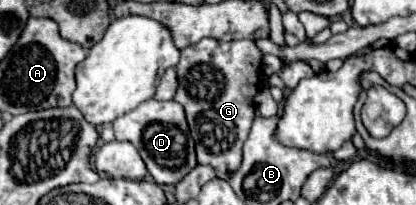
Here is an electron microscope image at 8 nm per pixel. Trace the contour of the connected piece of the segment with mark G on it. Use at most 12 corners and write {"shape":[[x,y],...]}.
{"shape":[[253,40],[181,50],[173,100],[199,164],[235,172],[255,118]]}

